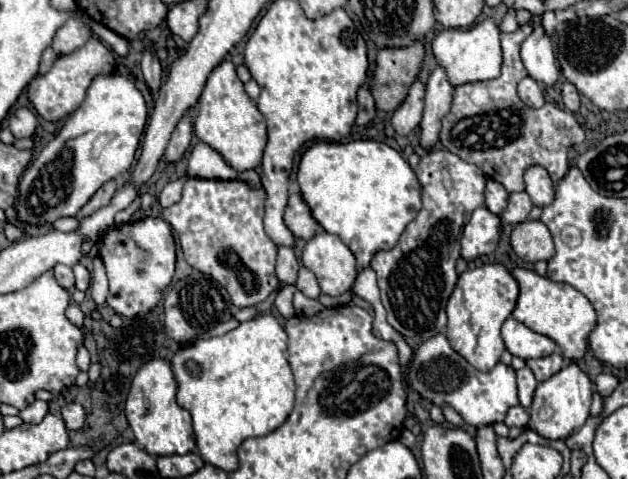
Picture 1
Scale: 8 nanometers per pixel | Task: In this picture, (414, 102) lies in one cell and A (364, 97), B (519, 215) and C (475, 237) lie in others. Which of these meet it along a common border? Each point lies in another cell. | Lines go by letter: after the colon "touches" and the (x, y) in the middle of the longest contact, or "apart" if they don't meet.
A: apart
B: apart
C: apart

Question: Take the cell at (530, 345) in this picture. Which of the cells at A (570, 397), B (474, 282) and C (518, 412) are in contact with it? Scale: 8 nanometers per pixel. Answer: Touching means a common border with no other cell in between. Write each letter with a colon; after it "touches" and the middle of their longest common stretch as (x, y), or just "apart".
A: apart
B: touches (501, 329)
C: apart

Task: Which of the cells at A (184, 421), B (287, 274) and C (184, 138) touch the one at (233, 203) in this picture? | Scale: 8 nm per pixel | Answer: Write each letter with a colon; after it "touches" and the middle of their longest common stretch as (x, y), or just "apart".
A: apart
B: touches (274, 268)
C: apart

